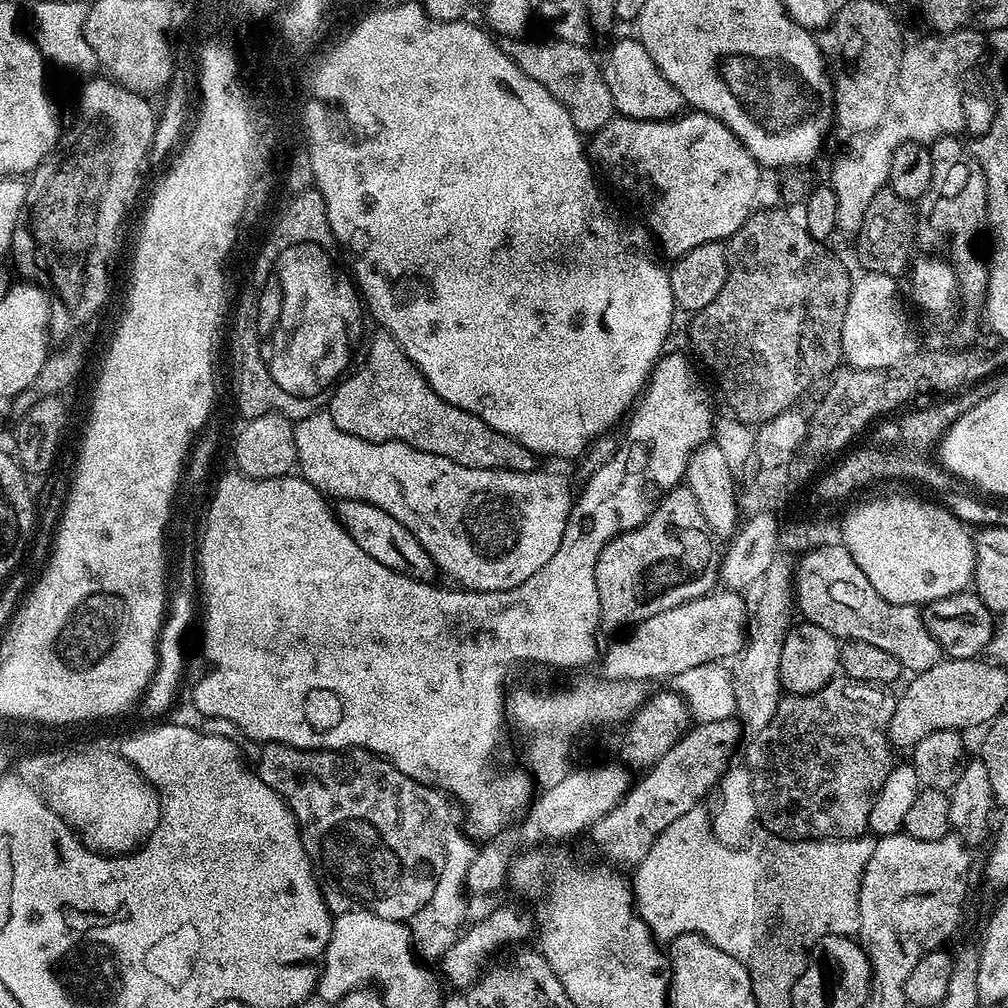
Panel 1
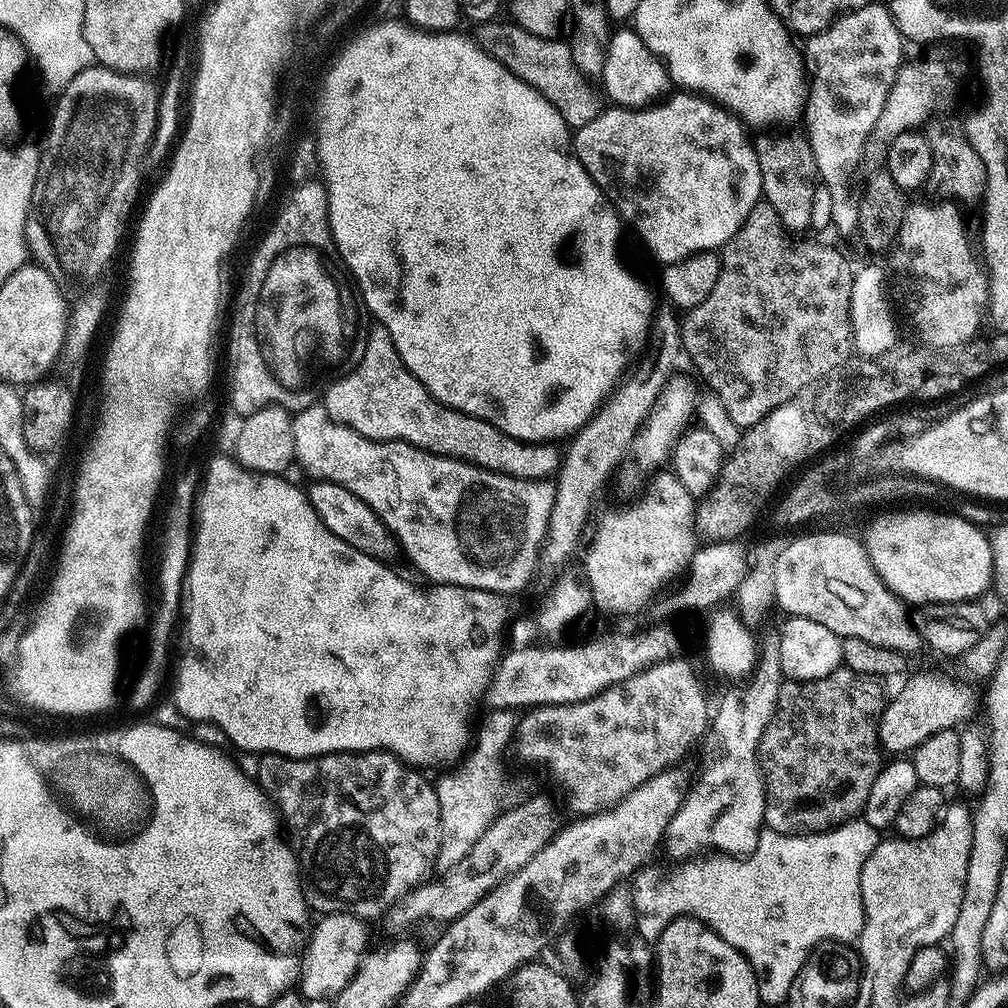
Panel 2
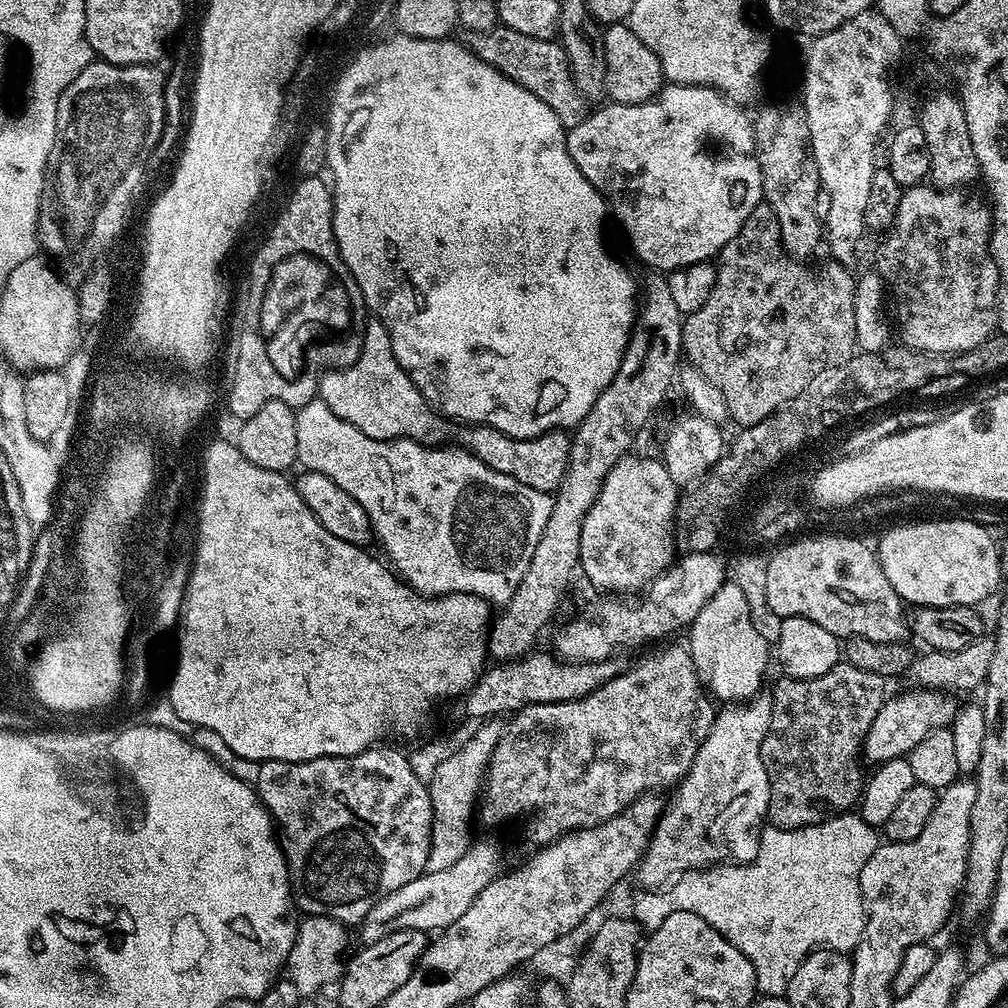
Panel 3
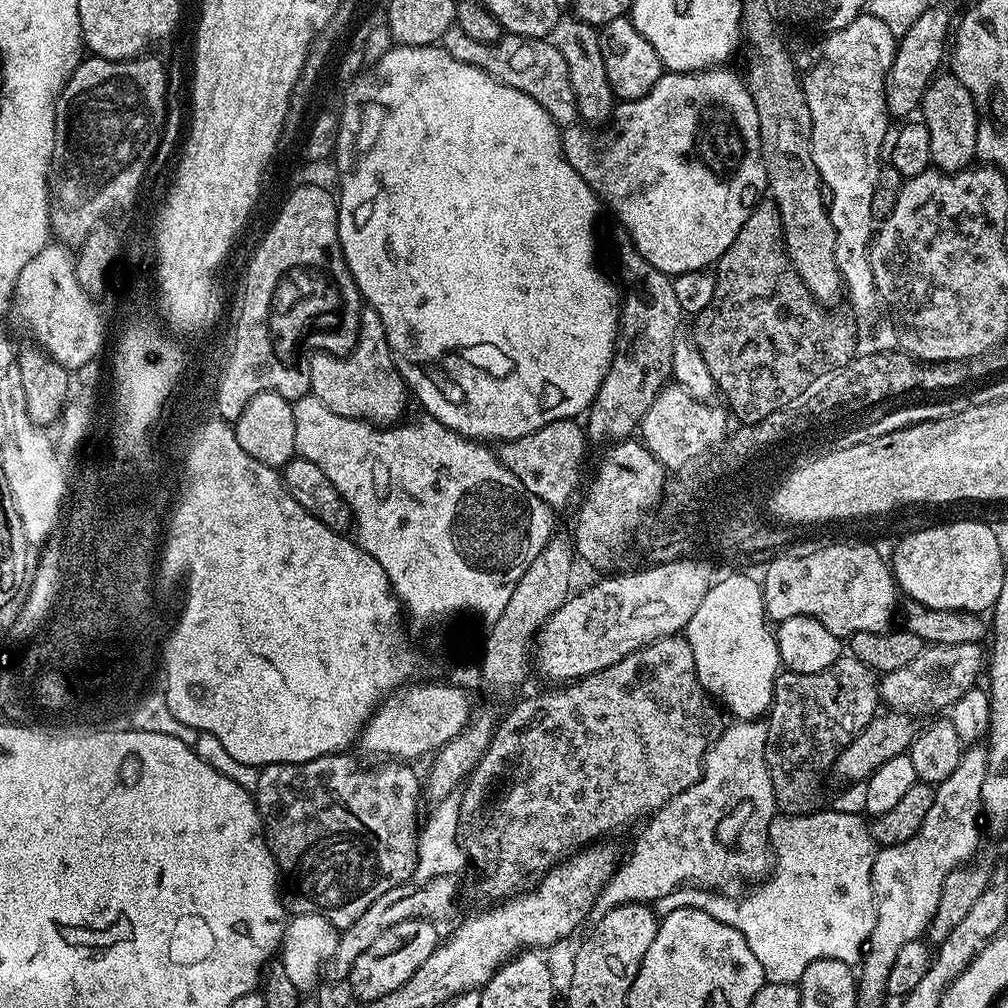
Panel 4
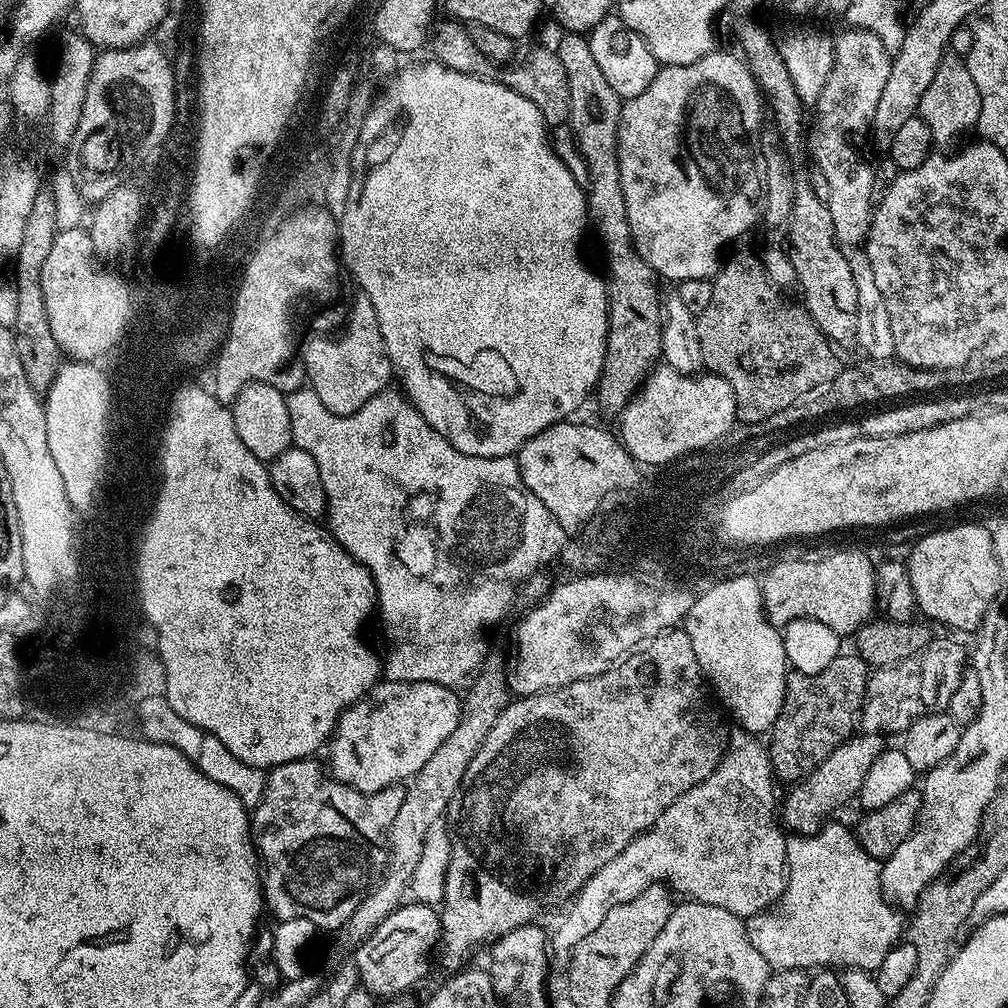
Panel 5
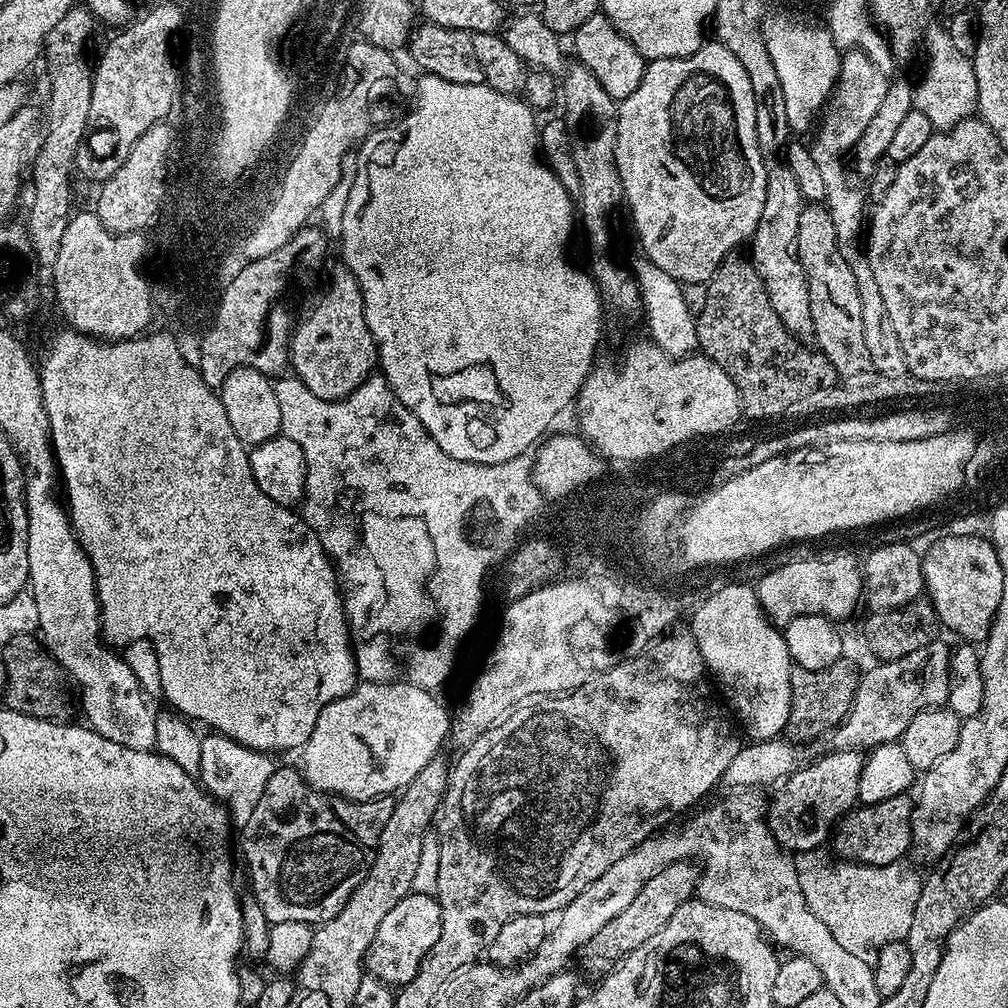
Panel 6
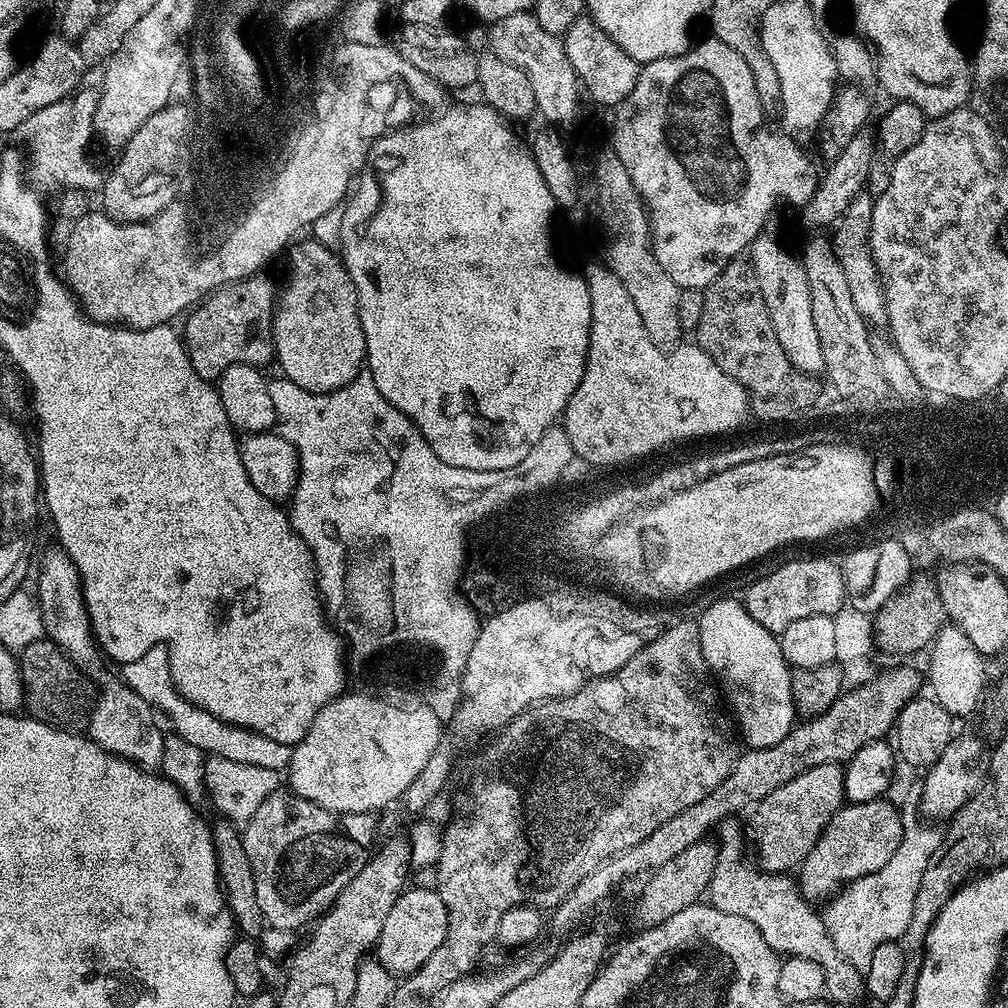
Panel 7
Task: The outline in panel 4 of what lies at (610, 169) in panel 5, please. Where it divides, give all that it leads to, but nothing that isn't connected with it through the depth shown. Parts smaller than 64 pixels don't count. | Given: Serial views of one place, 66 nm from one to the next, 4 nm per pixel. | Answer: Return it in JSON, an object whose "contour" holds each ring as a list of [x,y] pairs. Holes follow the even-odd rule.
{"contour":[[[564,14],[554,26],[550,39],[558,54],[566,58],[566,70],[570,70],[570,86],[574,86],[577,117],[588,126],[607,125],[614,115],[618,97],[612,93],[610,78],[606,78],[606,62],[602,62],[599,31],[593,25],[579,20],[575,14]],[[621,238],[616,244],[616,272],[620,275],[618,284],[622,289],[616,349],[612,351],[610,370],[606,378],[602,378],[602,386],[598,386],[598,394],[586,413],[587,439],[593,445],[601,446],[629,439],[639,429],[640,420],[654,398],[669,383],[674,342],[679,333],[676,331],[682,319],[672,277],[662,270],[654,270],[654,266],[650,266],[650,262],[638,254],[627,238]]]}

